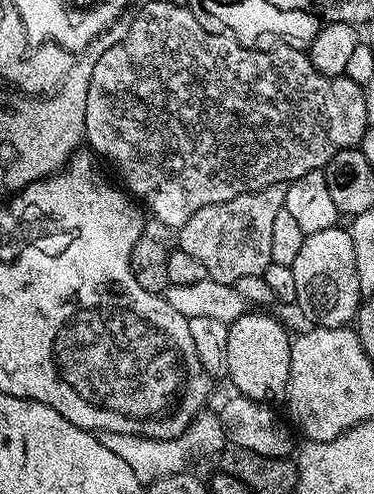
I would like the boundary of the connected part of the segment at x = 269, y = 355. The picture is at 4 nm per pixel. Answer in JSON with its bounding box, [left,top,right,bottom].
[227,309,291,404]

